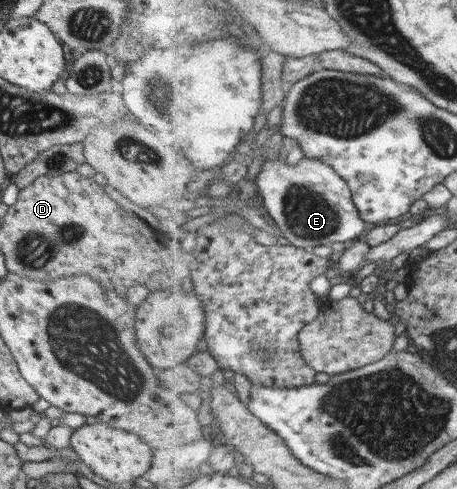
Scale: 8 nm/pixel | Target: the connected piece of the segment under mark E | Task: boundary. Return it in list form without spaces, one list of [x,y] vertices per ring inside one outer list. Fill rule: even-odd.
[[[273,157],[267,159],[262,165],[256,179],[259,195],[269,216],[276,223],[283,236],[291,245],[297,248],[310,249],[334,242],[348,242],[348,240],[361,239],[365,234],[366,222],[362,220],[360,211],[353,200],[350,185],[334,171],[333,166],[322,162],[318,158],[304,157],[298,164],[290,165],[279,162]]]

